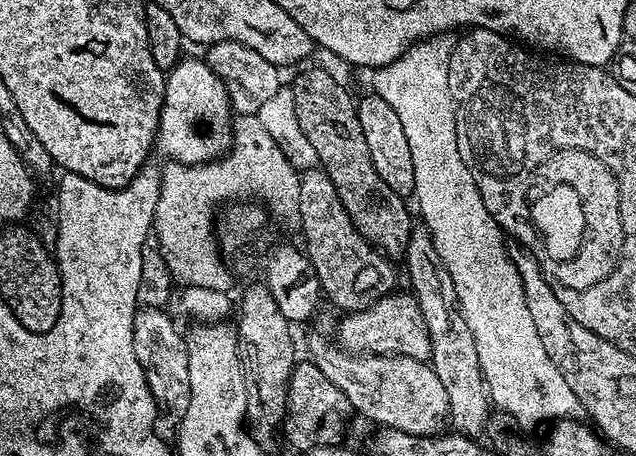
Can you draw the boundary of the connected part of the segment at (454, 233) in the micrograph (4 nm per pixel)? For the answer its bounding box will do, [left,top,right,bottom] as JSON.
[372,34,579,426]

